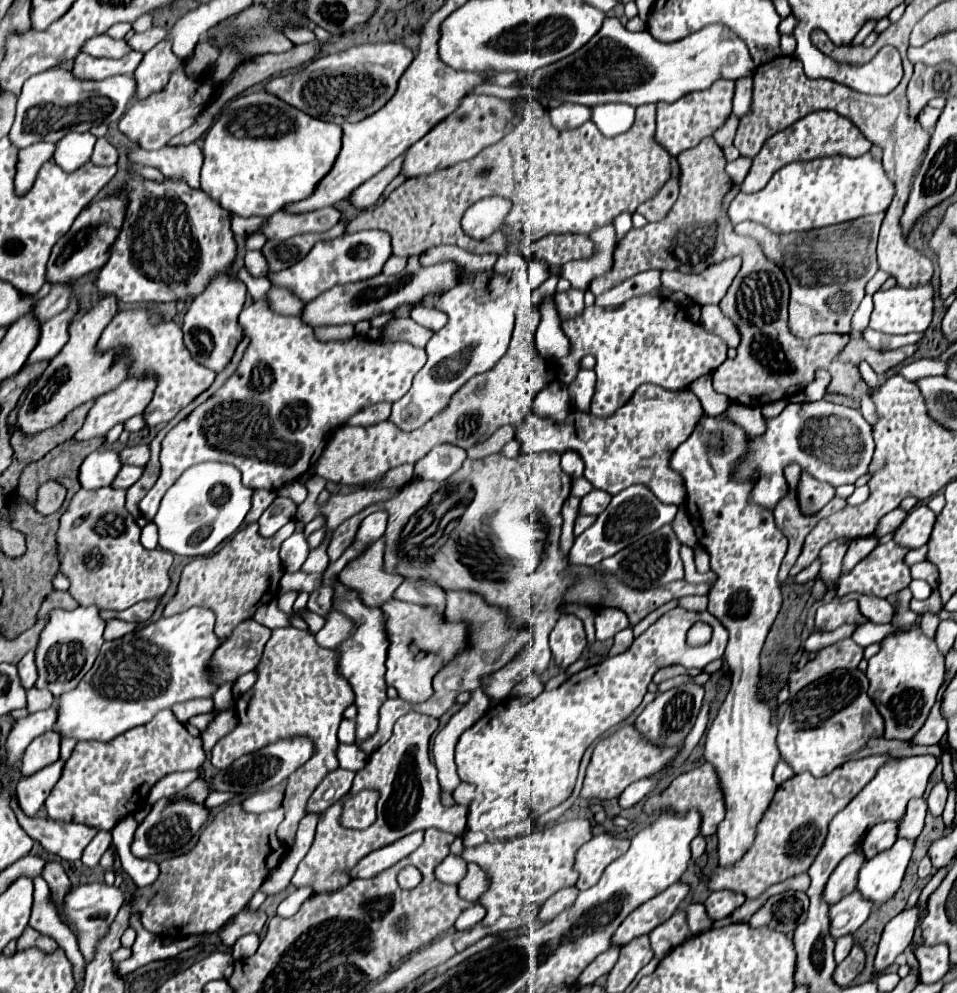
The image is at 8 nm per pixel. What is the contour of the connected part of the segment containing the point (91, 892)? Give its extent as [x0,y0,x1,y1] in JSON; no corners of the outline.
[64,882,126,962]

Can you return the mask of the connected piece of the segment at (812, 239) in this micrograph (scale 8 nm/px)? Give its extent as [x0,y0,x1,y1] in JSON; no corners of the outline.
[736,220,878,338]

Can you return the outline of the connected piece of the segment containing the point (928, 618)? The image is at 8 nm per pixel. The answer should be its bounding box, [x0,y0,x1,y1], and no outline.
[920,612,940,638]

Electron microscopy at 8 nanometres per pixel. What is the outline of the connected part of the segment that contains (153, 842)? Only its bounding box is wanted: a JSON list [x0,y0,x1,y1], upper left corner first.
[130,798,210,858]

